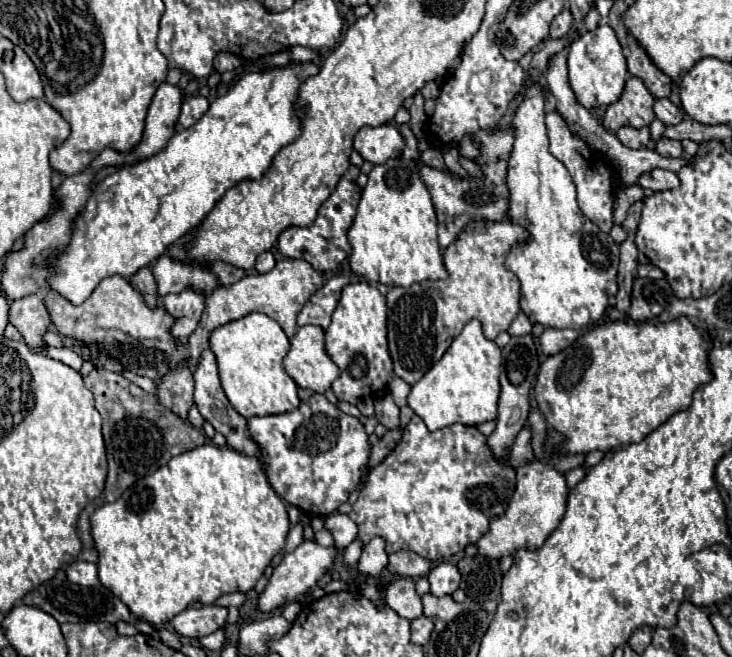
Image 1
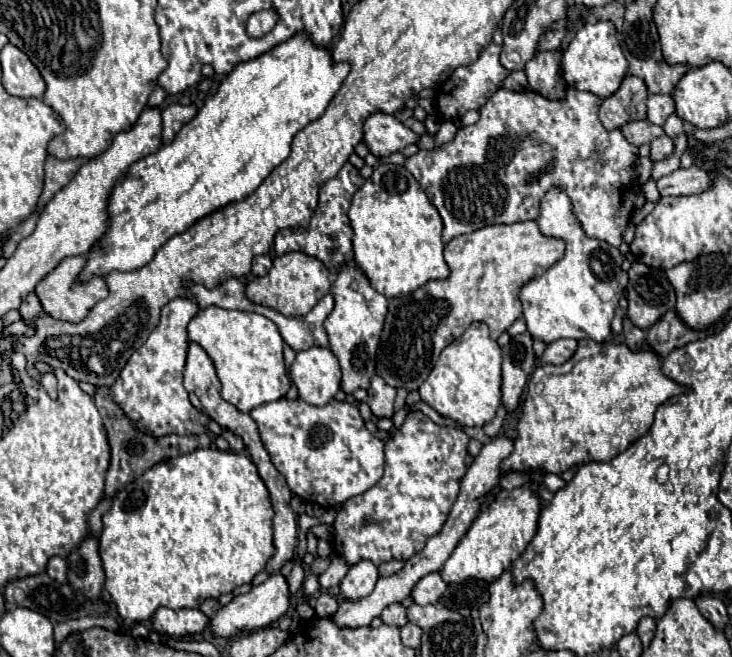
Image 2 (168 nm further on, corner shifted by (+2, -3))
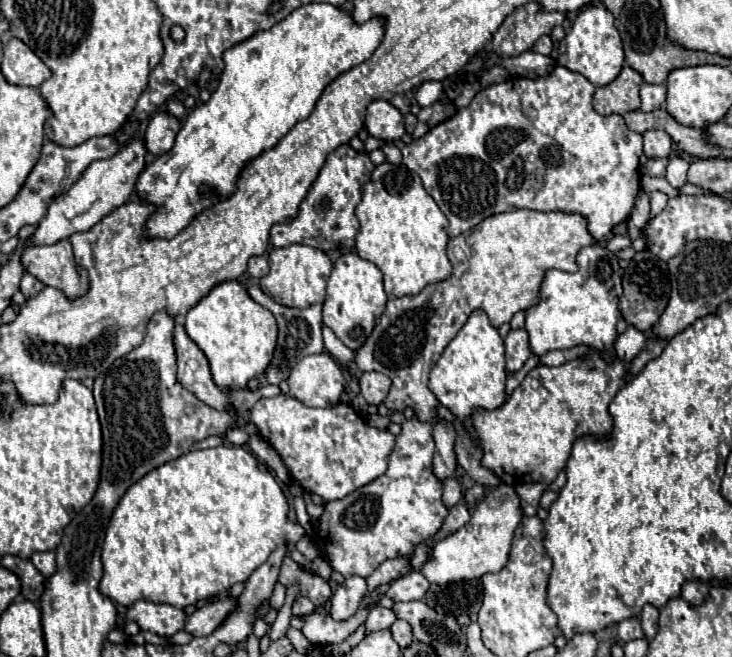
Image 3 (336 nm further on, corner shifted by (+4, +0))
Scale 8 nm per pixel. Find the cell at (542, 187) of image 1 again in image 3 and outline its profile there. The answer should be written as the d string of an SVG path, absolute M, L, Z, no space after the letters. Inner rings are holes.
M596 244L582 248L576 256L576 264L578 272L572 274L560 270L546 270L544 280L540 284L540 302L526 310L530 350L536 356L542 356L550 350L572 348L578 344L604 352L614 344L618 336L618 296L622 294L622 270L618 266L618 256Z

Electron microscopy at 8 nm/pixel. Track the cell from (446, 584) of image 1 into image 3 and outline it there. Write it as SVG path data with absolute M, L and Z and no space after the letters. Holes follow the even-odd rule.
M410 572L406 576L396 578L390 584L390 590L386 596L390 596L394 602L410 602L410 600L422 600L430 588L430 582L422 572Z

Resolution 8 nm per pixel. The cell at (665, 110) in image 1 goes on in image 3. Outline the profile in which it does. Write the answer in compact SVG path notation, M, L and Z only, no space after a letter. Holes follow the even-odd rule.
M642 84L640 86L640 98L642 98L642 112L652 112L664 106L666 102L666 86L656 84Z

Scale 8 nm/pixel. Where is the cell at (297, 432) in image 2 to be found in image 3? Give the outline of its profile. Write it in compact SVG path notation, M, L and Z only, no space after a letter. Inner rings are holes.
M278 394L274 398L260 398L250 410L250 422L256 424L260 436L280 454L290 474L302 484L304 490L318 494L324 502L340 500L350 492L370 484L386 472L388 454L394 446L394 436L386 430L378 430L362 422L362 418L348 404L334 404L330 408L310 408L290 394Z

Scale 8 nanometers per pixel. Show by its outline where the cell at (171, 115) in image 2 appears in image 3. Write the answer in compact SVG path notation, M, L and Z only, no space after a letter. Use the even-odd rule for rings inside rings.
M166 110L156 112L150 118L150 124L148 124L148 130L146 130L148 152L154 154L154 156L168 152L174 146L174 140L180 132L180 126L182 126L180 120L176 116L172 116L170 112L166 112Z

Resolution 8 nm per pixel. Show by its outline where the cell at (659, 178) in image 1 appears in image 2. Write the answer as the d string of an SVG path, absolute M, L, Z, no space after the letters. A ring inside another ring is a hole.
M692 165L688 169L676 169L670 175L658 179L660 195L694 195L702 193L712 185L712 173Z

